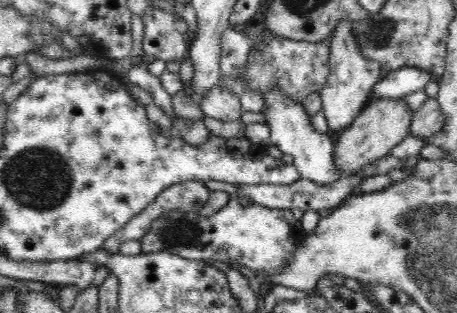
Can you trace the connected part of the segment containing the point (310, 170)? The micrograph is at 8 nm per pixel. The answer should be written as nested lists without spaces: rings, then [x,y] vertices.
[[[279,88],[268,90],[262,93],[265,109],[263,116],[270,127],[271,135],[269,143],[276,145],[283,154],[290,154],[293,158],[293,165],[300,171],[302,179],[316,182],[318,185],[330,185],[331,182],[341,178],[333,163],[335,142],[332,141],[330,133],[318,132],[312,125],[312,115],[304,109],[302,101],[294,101]]]

